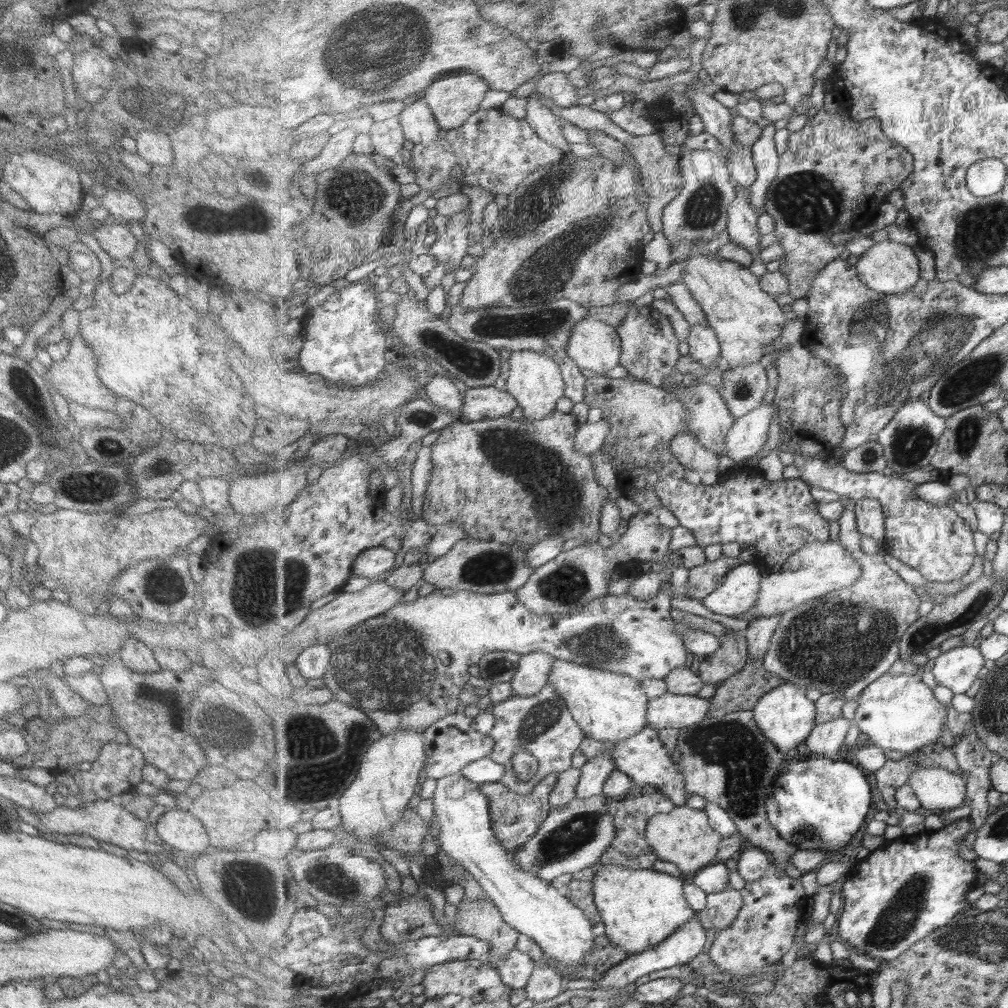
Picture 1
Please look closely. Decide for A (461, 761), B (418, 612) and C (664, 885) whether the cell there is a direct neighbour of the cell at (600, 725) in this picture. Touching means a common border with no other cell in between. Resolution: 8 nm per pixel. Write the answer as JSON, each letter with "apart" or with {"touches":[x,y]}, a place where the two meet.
{"A":"apart","B":{"touches":[600,668]},"C":"apart"}

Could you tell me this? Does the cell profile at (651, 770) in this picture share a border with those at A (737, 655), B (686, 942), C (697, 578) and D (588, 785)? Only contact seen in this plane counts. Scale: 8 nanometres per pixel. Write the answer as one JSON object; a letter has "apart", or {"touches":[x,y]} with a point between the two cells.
{"A":"apart","B":"apart","C":"apart","D":{"touches":[605,754]}}

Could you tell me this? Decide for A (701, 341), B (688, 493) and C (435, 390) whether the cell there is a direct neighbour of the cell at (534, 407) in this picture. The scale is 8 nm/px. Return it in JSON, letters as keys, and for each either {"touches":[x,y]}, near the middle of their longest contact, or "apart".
{"A":"apart","B":"apart","C":"apart"}

